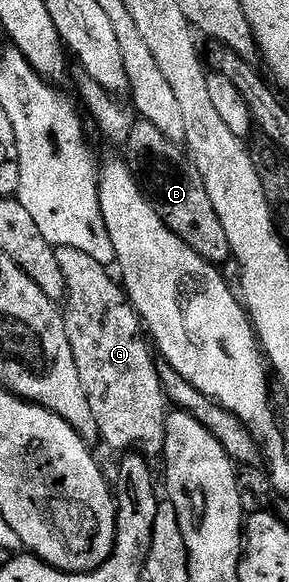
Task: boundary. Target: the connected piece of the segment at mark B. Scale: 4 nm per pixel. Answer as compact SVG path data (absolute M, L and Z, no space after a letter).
M144 119L132 122L125 150L125 162L132 177L139 182L143 196L151 202L157 217L165 221L168 229L177 233L177 237L207 263L223 265L226 259L230 260L229 237L225 237L221 217L217 217L217 209L213 209L213 201L209 201L209 193L205 193L205 181L201 181L201 173L191 164L186 150L169 141L157 125L149 125Z

